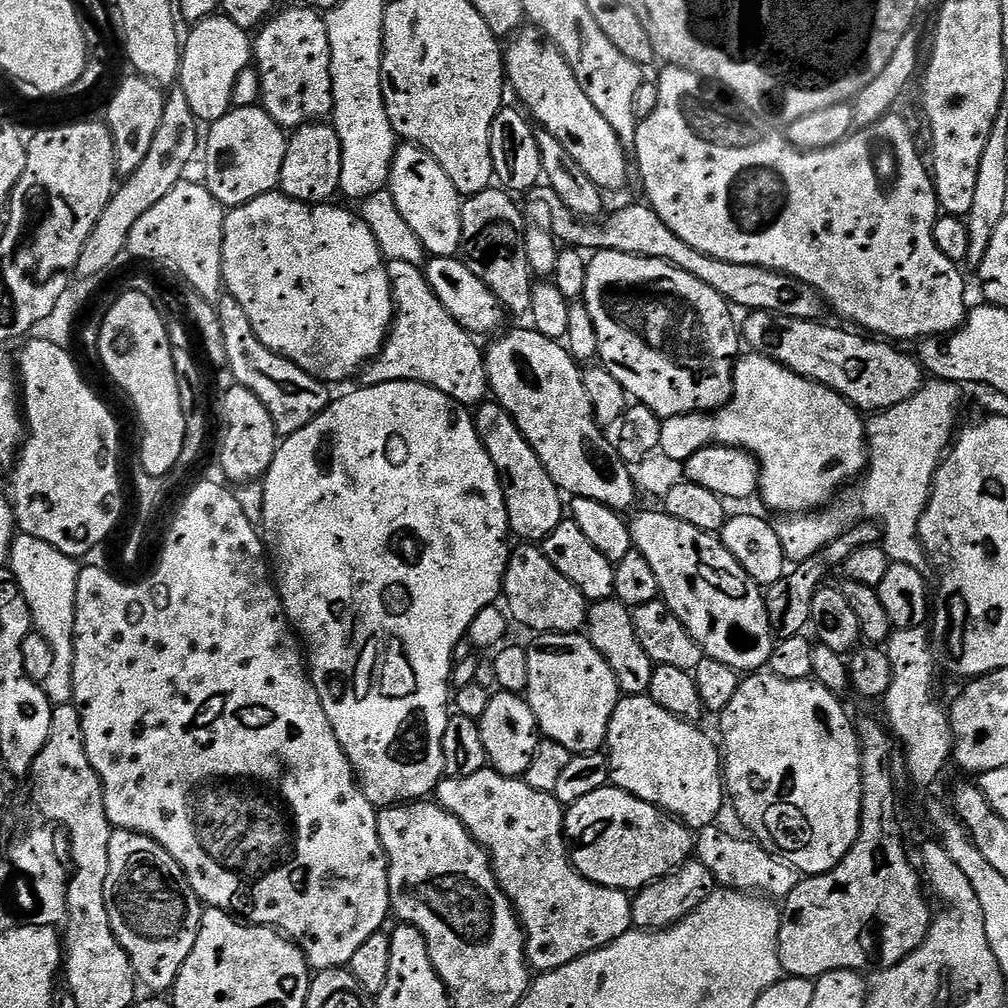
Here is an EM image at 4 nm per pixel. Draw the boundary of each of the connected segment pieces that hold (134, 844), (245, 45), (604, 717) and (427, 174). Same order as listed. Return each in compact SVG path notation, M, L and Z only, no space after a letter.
M127 830L113 831L112 837L110 838L110 870L106 873L106 914L110 914L110 926L122 946L122 950L126 950L130 962L134 966L134 974L136 975L137 981L143 987L145 984L152 991L149 993L164 994L176 985L176 979L182 970L182 962L186 962L186 958L190 958L190 950L194 950L194 942L198 942L201 911L201 902L194 894L194 890L190 886L190 882L186 878L182 866L158 841L151 840L148 836L143 836L141 832L129 832Z
M223 14L197 20L191 28L192 33L182 44L178 86L186 94L186 102L190 102L190 110L194 110L197 121L211 126L233 109L234 82L238 82L238 74L242 74L242 70L250 67L254 60L253 37Z
M545 632L535 639L533 644L527 645L530 682L526 699L541 733L547 739L558 742L558 746L566 746L566 750L574 754L601 751L608 739L610 718L622 698L620 687L606 658L602 658L587 635L580 632Z
M401 143L392 159L392 169L388 179L388 191L394 202L398 202L398 211L402 218L410 222L414 234L422 238L424 249L432 256L456 256L462 242L462 214L460 191L450 182L450 177L442 166L426 150L416 144Z

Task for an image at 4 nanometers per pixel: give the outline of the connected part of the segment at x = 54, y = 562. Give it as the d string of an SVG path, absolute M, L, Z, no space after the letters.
M17 535L12 542L10 567L30 602L30 614L35 631L38 631L50 642L54 650L54 667L50 669L50 678L42 681L42 687L48 693L48 700L54 706L71 704L72 683L74 682L74 618L76 617L76 591L81 565L73 557L62 554L54 546L42 542L33 536Z

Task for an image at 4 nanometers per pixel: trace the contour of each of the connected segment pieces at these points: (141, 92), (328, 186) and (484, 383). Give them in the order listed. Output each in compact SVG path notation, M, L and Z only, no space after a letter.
M139 74L131 75L117 86L116 93L108 104L108 117L106 117L114 142L116 171L124 178L131 176L134 170L138 170L138 166L142 166L143 160L146 159L146 154L150 154L150 142L154 142L154 134L158 134L166 99L161 85L154 84Z
M313 122L295 129L288 136L286 158L282 162L279 191L307 204L322 204L340 192L342 146L335 127L328 122Z
M387 262L388 277L392 287L392 300L396 303L396 315L392 317L392 326L388 329L388 338L384 348L372 360L364 365L359 373L361 385L385 384L409 380L426 386L434 386L434 390L442 390L450 398L465 406L479 406L489 399L490 389L488 375L484 365L484 352L479 348L472 333L467 332L456 319L438 302L438 294L430 286L424 268L410 266L410 262Z

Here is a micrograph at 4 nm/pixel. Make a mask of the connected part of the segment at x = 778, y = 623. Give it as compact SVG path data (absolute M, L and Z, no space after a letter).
M857 522L845 528L837 540L827 544L819 556L812 556L809 560L797 563L780 581L768 586L764 601L773 633L780 638L801 635L809 627L812 618L810 606L814 594L825 583L824 575L827 574L828 568L824 564L843 565L844 560L850 558L850 554L854 554L854 550L870 544L880 544L881 540L882 528L879 523Z

